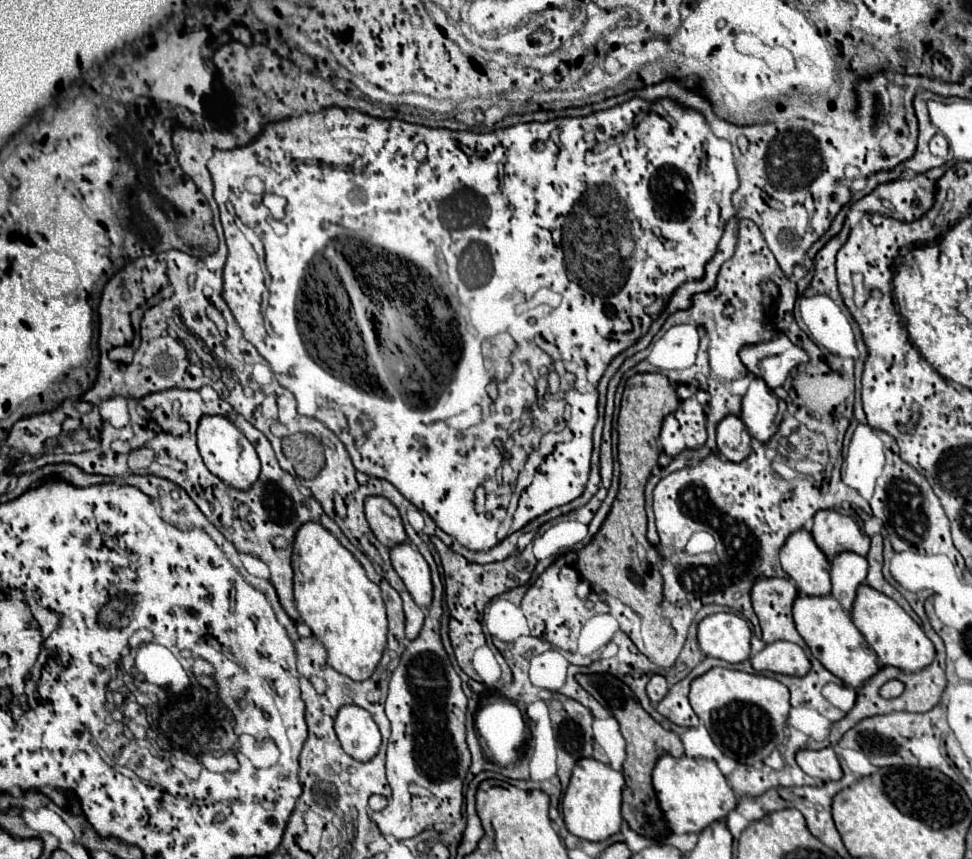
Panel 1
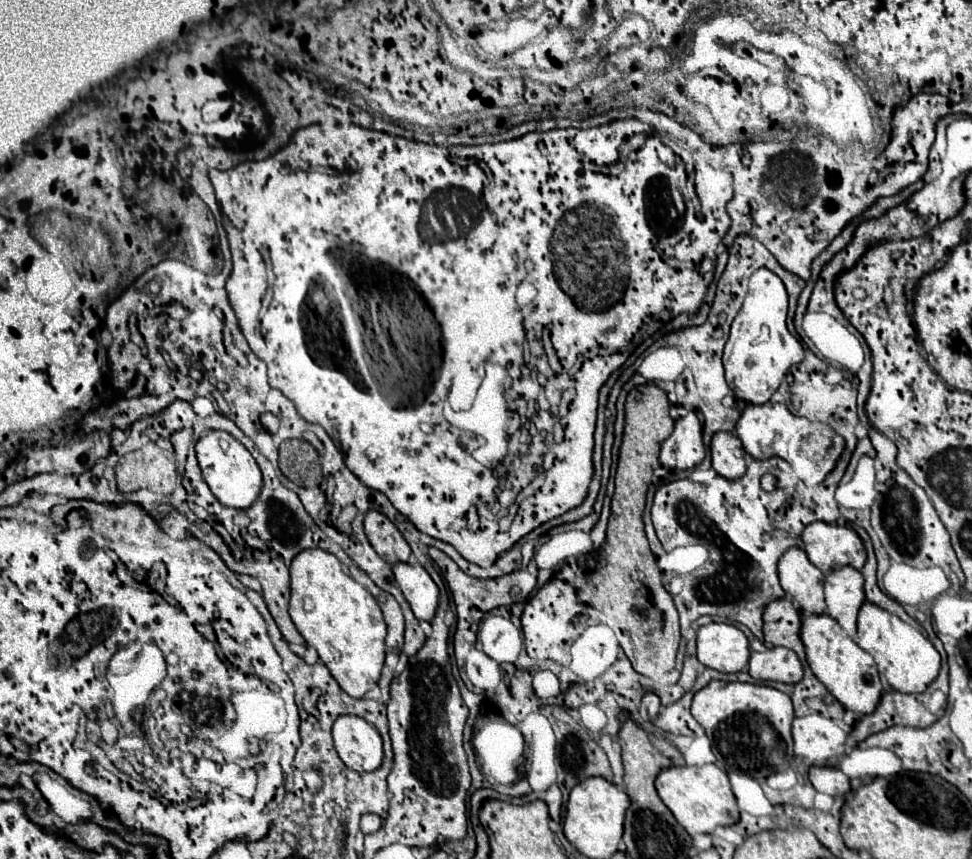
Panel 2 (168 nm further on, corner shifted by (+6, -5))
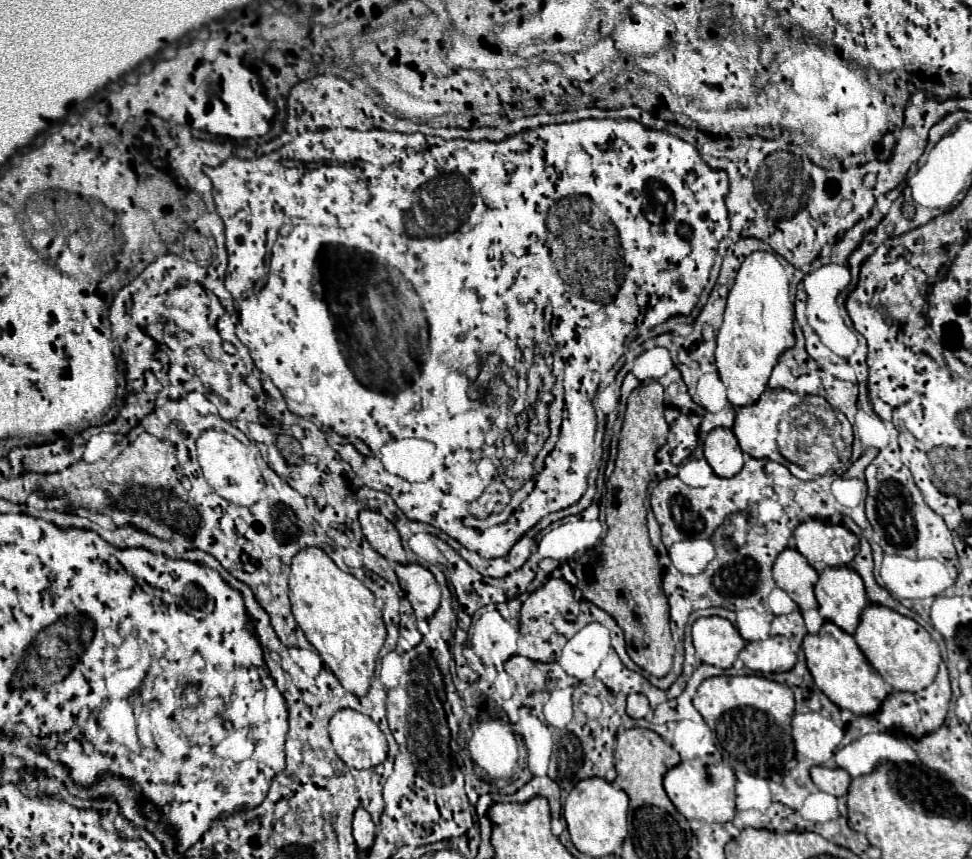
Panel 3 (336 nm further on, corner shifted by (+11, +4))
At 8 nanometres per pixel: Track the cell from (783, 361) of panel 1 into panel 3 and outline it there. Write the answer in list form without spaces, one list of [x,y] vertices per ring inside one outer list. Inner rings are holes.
[[[766,251],[750,253],[734,279],[726,297],[722,325],[716,331],[716,371],[726,387],[732,407],[754,405],[768,387],[770,371],[780,355],[794,347],[794,311],[790,299],[790,279],[776,255]]]

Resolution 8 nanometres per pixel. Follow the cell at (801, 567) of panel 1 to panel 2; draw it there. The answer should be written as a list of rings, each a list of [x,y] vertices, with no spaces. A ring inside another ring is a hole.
[[[789,548],[779,560],[781,588],[807,614],[822,614],[827,605],[823,596],[823,572],[811,564],[803,548]]]

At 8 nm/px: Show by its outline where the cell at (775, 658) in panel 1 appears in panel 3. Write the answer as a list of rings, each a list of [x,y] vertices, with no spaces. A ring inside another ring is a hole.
[[[770,637],[768,641],[748,643],[740,653],[740,661],[754,673],[784,673],[796,663],[796,657],[788,643]]]

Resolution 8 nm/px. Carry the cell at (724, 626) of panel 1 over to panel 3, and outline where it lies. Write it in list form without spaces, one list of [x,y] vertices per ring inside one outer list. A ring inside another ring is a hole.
[[[702,617],[692,625],[692,643],[704,665],[732,669],[744,643],[738,631],[720,617]]]

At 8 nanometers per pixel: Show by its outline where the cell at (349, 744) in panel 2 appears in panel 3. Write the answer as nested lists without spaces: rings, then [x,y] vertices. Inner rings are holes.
[[[342,709],[338,711],[332,721],[330,721],[330,741],[336,751],[336,755],[342,759],[346,767],[352,769],[370,769],[380,763],[384,763],[388,755],[388,741],[378,723],[374,723],[370,717],[364,713],[352,711],[352,709]]]

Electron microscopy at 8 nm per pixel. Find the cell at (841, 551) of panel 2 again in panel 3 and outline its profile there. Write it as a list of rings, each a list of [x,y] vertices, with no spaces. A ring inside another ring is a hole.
[[[806,521],[794,529],[796,551],[814,569],[842,569],[858,553],[858,539],[842,525]]]

